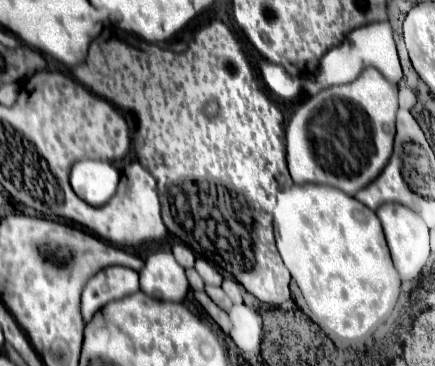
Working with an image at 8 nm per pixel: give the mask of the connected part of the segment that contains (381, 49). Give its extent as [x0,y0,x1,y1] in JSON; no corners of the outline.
[304,22,402,96]

